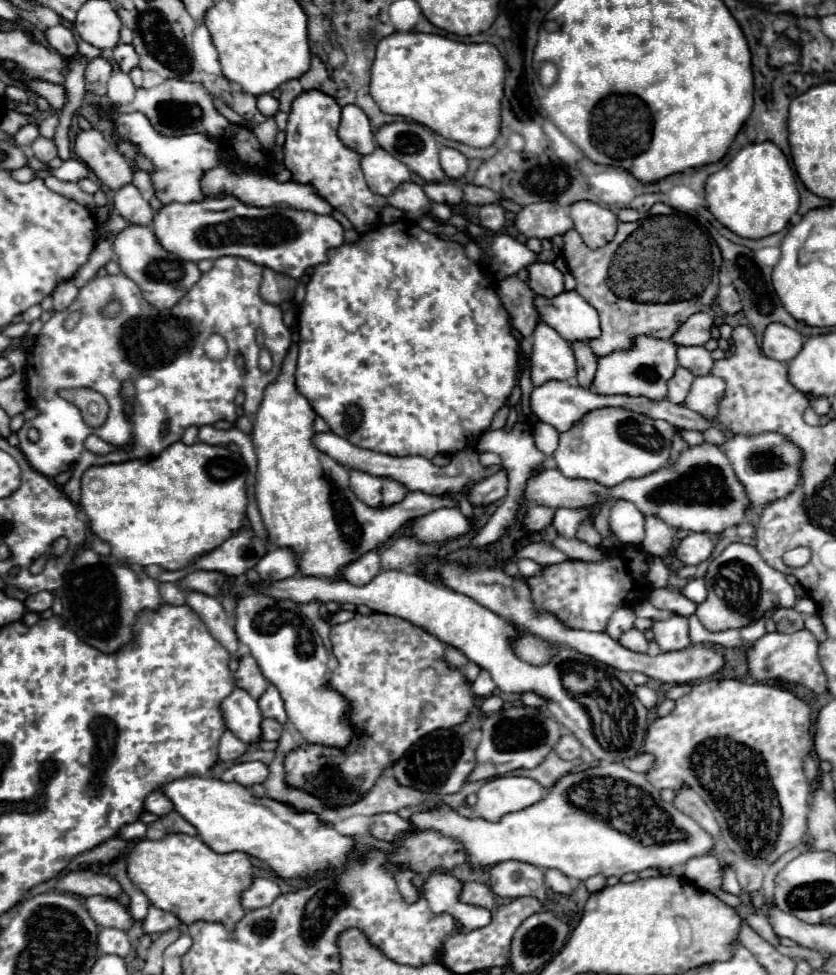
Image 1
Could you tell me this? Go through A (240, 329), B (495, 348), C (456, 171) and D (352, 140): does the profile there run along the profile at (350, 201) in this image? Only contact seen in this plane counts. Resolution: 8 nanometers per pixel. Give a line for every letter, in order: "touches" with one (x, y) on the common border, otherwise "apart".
A: apart
B: touches (369, 230)
C: apart
D: touches (341, 140)

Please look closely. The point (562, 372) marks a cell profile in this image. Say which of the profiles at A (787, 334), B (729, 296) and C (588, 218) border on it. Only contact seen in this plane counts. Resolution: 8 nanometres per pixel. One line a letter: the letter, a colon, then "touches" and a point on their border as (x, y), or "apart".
A: apart
B: apart
C: apart

